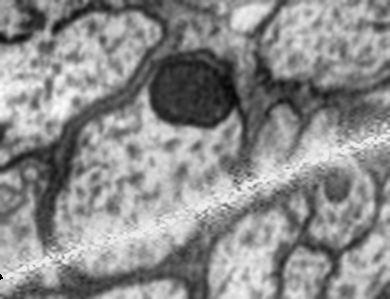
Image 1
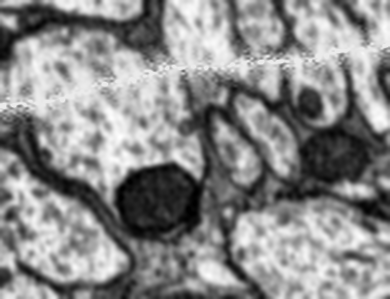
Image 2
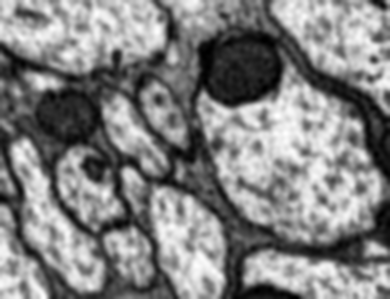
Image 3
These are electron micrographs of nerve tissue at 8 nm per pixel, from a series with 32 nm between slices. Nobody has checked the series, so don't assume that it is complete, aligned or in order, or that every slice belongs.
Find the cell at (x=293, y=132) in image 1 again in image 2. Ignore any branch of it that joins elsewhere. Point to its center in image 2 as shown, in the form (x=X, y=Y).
(x=243, y=165)

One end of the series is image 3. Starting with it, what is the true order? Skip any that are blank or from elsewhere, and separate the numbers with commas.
3, 2, 1

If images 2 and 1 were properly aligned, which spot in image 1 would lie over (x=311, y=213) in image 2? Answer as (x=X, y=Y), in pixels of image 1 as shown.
(x=348, y=70)

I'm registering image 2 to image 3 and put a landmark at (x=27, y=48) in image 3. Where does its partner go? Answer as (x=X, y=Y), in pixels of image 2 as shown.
(x=375, y=226)

